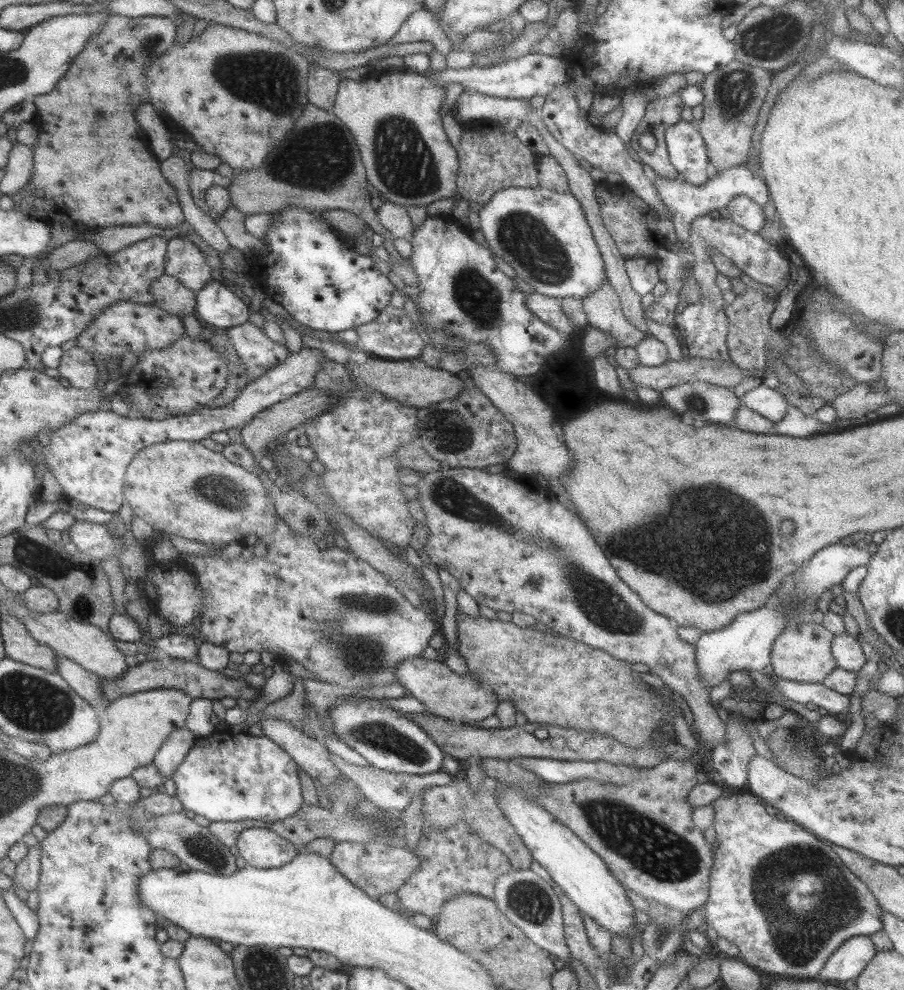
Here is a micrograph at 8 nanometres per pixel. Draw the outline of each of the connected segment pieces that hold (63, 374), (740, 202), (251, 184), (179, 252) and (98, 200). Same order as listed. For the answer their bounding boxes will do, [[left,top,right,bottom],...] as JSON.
[[56,347,99,388],[725,194,766,233],[228,103,389,238],[164,237,216,290],[10,13,184,239]]

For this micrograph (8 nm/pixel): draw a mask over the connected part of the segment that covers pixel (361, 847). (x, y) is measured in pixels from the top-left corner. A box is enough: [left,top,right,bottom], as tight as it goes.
[327,840,421,900]

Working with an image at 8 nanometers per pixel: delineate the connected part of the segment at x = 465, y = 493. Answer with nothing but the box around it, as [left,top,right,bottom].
[414,467,725,748]

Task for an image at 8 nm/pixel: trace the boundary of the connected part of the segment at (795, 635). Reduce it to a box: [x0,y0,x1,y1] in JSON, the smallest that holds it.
[769,620,837,683]

